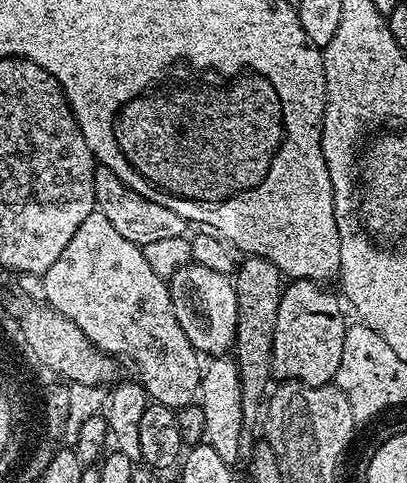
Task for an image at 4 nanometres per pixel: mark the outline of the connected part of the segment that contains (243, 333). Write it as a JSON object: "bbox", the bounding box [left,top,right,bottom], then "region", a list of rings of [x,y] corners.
{"bbox":[233,256,283,460],"region":[[[246,256],[238,264],[233,280],[236,289],[236,341],[233,346],[235,362],[240,369],[240,404],[243,407],[243,428],[239,433],[240,460],[252,458],[263,415],[263,404],[270,386],[273,359],[273,335],[278,312],[283,276],[278,267],[265,258]]]}

